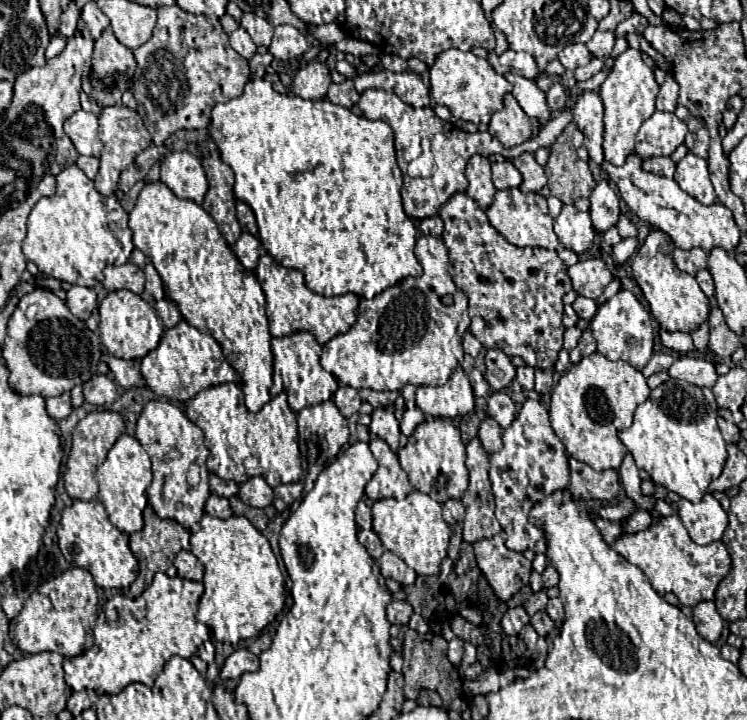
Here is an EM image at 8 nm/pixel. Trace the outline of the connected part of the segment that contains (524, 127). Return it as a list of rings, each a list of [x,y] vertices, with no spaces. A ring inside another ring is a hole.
[[[506,94],[504,96],[504,108],[492,116],[488,132],[494,138],[498,138],[504,148],[512,148],[512,146],[518,146],[530,138],[532,122],[522,112],[516,98],[512,94]]]

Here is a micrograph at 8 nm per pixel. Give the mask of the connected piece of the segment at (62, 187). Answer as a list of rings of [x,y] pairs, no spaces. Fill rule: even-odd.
[[[76,164],[64,168],[56,180],[56,194],[40,198],[28,216],[28,234],[22,242],[22,252],[48,278],[94,288],[104,280],[102,270],[108,264],[126,264],[134,250],[128,212],[114,194],[102,196]]]

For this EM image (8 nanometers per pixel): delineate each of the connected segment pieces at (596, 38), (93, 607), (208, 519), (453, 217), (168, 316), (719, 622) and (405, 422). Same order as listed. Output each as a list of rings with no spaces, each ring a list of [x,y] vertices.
[[[596,30],[594,36],[590,38],[590,42],[586,44],[588,50],[596,56],[596,58],[608,58],[612,54],[612,48],[614,48],[614,42],[616,42],[616,36],[614,32],[600,32]]]
[[[72,566],[60,576],[42,583],[30,594],[20,614],[12,620],[12,640],[28,654],[50,650],[64,658],[72,658],[94,644],[92,628],[97,616],[98,595],[94,580],[84,568]]]
[[[204,514],[200,530],[190,536],[192,554],[204,564],[204,594],[196,620],[206,624],[220,642],[236,644],[238,638],[258,636],[284,608],[285,582],[276,556],[266,540],[246,516],[228,520]]]
[[[464,192],[452,194],[438,210],[444,222],[442,240],[454,266],[454,284],[468,296],[470,302],[470,332],[482,342],[484,348],[500,348],[508,356],[520,356],[528,366],[536,370],[550,370],[562,348],[562,296],[572,290],[566,274],[566,264],[558,258],[556,250],[546,248],[520,248],[506,242],[488,222],[484,210]]]
[[[163,298],[154,304],[154,308],[160,318],[162,318],[163,324],[166,329],[176,326],[180,320],[182,320],[182,314],[180,310],[176,308],[176,304],[168,298]]]
[[[700,602],[694,606],[694,616],[692,616],[694,624],[696,624],[696,630],[702,638],[706,638],[708,642],[716,642],[722,634],[722,626],[724,626],[724,620],[722,616],[716,612],[716,606],[714,602]]]
[[[408,404],[408,408],[406,408],[404,414],[402,414],[402,420],[400,420],[400,430],[402,430],[402,434],[404,434],[404,436],[410,436],[412,430],[414,430],[420,422],[424,422],[424,412],[422,412],[418,406]]]

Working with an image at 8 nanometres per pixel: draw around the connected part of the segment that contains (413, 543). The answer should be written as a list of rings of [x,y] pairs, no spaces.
[[[412,492],[404,500],[396,498],[382,498],[376,500],[372,506],[372,527],[380,536],[384,548],[398,554],[416,574],[438,574],[440,562],[446,556],[448,540],[450,540],[450,526],[442,518],[442,504],[432,500],[424,492]]]

